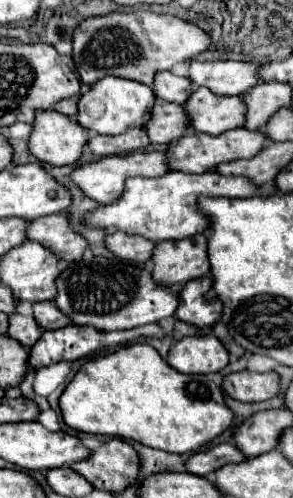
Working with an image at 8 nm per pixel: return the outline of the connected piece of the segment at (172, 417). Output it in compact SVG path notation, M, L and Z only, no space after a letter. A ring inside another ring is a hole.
M134 343L108 355L90 359L60 397L64 423L76 431L132 439L168 453L194 453L234 425L234 413L224 403L220 385L206 375L184 375L170 367L152 345Z

